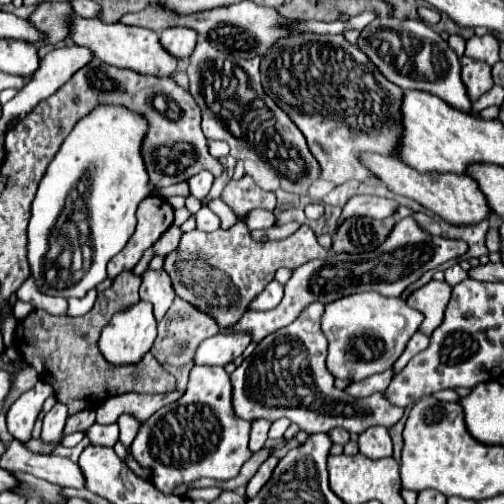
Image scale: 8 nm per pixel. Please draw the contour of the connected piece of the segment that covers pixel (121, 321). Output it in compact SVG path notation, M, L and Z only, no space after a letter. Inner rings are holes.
M138 301L128 309L114 313L110 323L102 329L98 347L106 357L106 361L114 365L128 365L128 363L138 363L138 359L142 359L142 355L150 351L154 337L156 337L156 319L152 315L152 305L146 301Z

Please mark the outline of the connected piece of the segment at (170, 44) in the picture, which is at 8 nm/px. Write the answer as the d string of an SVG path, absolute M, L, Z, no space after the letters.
M168 27L160 33L162 45L174 57L190 57L198 43L198 33L188 27Z

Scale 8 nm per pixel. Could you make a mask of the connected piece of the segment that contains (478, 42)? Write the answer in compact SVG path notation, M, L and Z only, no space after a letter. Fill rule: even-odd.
M474 35L472 39L468 39L464 55L476 61L494 65L498 61L498 41L494 41L494 37L490 35L482 35L482 37Z

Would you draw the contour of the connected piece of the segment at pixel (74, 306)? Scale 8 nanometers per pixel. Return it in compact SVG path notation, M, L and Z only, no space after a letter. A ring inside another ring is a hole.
M90 289L82 299L70 297L70 299L68 299L68 315L72 315L72 317L76 317L76 315L86 315L86 313L92 309L94 301L96 301L96 289Z

